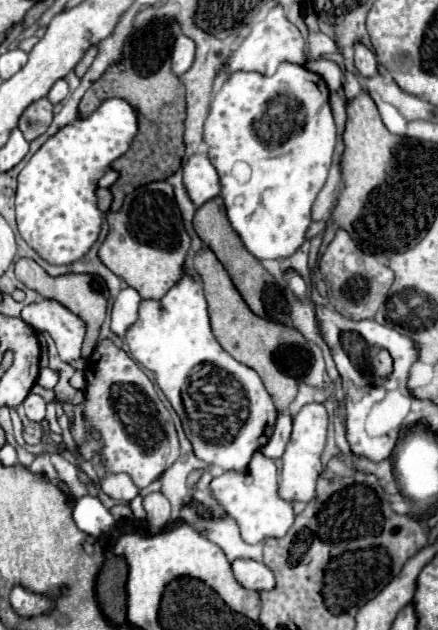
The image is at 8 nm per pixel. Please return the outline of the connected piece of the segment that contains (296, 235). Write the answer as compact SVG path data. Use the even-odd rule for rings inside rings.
M288 62L284 66L286 70L277 70L273 76L264 76L264 74L258 74L258 72L232 72L228 76L228 80L222 84L222 88L214 94L212 98L212 104L208 108L208 114L206 114L206 120L204 120L204 142L208 144L208 158L210 162L216 166L218 174L220 174L220 184L222 184L222 198L224 198L224 204L226 204L226 212L228 212L228 218L230 218L230 224L232 228L238 232L238 236L242 238L244 246L248 248L250 254L254 254L258 260L274 260L274 258L288 258L292 256L300 246L302 242L306 240L306 230L308 226L312 224L312 218L310 218L310 208L318 196L318 192L322 190L324 182L326 182L326 176L328 176L328 170L330 170L330 164L332 164L332 152L334 152L334 144L336 144L336 126L334 126L334 118L332 118L332 110L330 110L330 104L328 104L328 88L326 88L326 82L316 74L316 82L314 82L314 74L310 70L306 70L304 66L300 64L292 64ZM276 96L292 96L296 98L298 102L288 102L288 98L276 98Z

